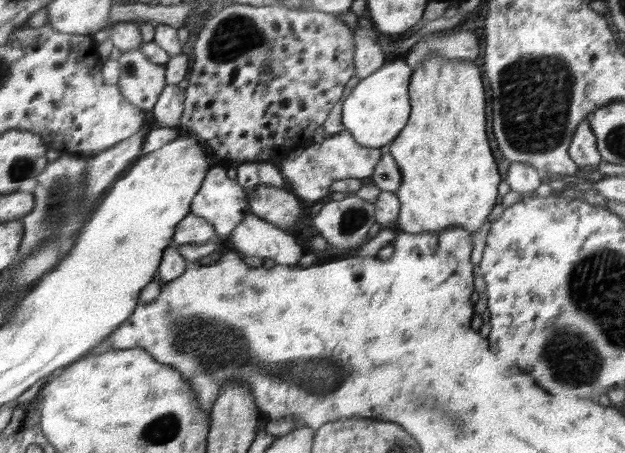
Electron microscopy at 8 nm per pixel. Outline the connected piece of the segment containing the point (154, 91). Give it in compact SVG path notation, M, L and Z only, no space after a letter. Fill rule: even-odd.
M141 46L122 52L117 60L120 77L117 86L131 104L142 110L152 110L165 89L164 66L152 63L143 53Z

